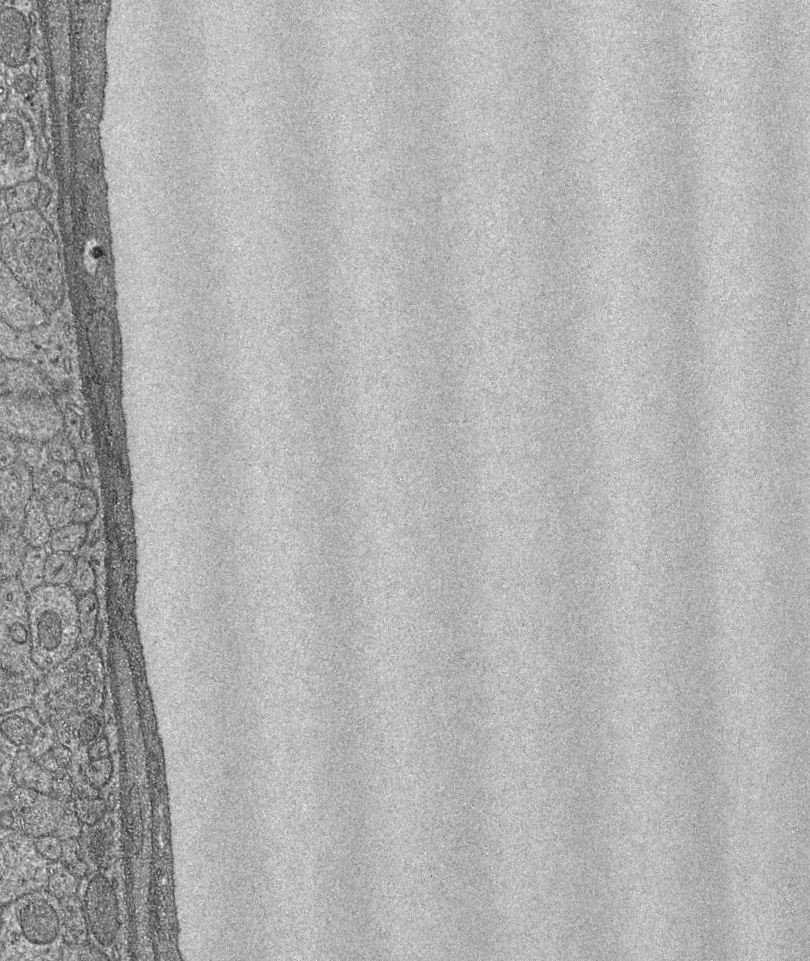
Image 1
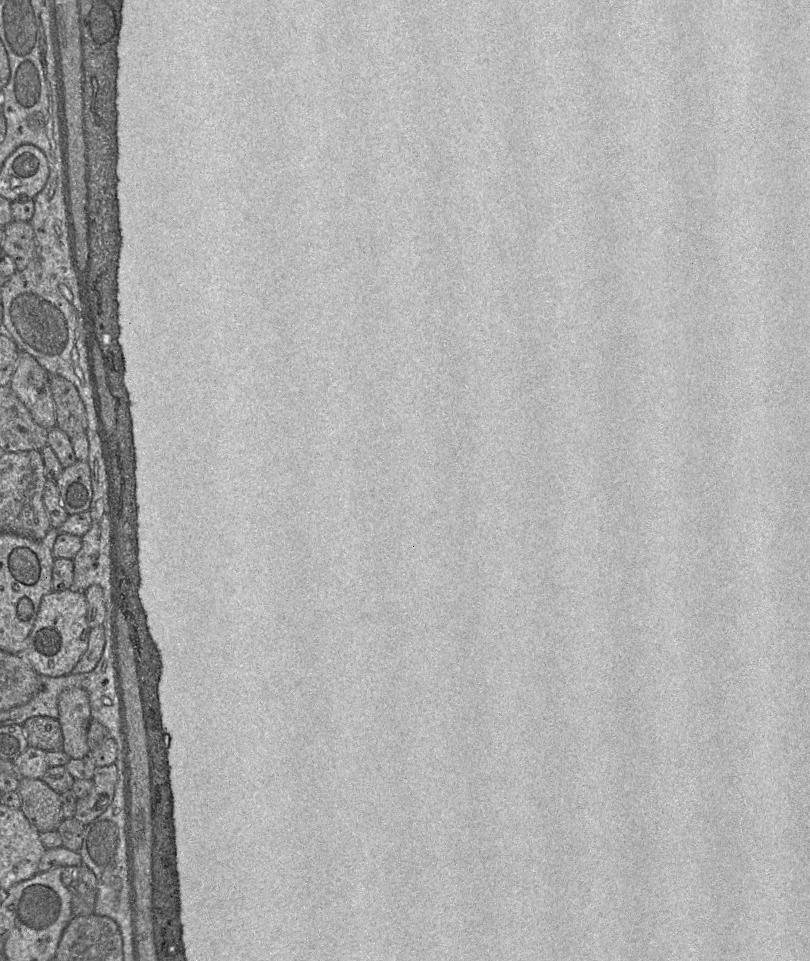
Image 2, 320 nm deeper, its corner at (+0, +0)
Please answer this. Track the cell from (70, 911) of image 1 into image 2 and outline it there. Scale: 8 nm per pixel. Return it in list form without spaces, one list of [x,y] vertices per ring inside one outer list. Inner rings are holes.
[[[83,864],[78,866],[76,879],[68,888],[72,896],[72,915],[83,917],[94,914],[97,881],[93,872]]]

